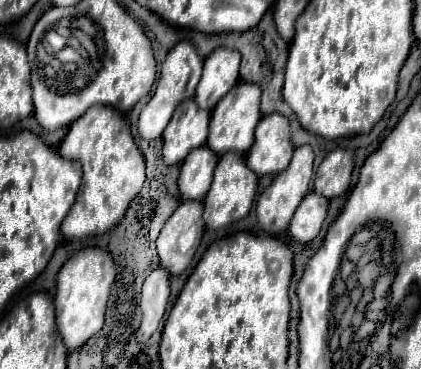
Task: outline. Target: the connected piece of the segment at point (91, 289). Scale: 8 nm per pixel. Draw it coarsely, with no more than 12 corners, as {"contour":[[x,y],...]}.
{"contour":[[84,248],[58,272],[56,324],[72,352],[104,324],[116,266]]}

